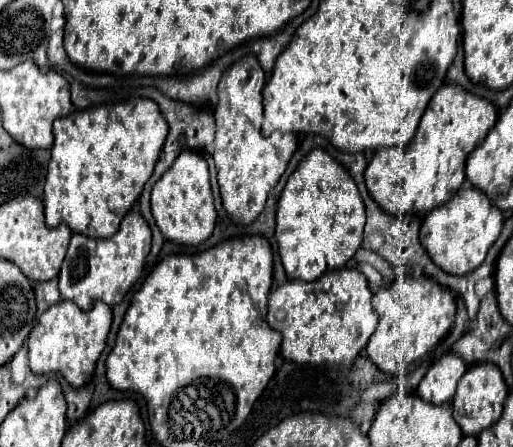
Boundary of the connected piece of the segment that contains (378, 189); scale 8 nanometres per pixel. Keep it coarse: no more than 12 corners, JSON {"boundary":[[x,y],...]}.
{"boundary":[[443,84],[405,148],[365,184],[391,216],[453,198],[497,108]]}

